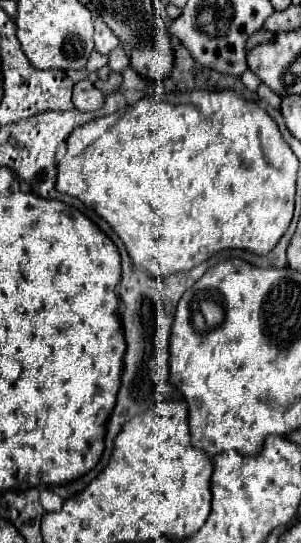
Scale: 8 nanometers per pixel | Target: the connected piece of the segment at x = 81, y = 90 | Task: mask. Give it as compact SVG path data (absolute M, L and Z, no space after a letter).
M81 80L73 88L73 106L81 112L99 110L103 106L103 92L95 88L89 80Z

